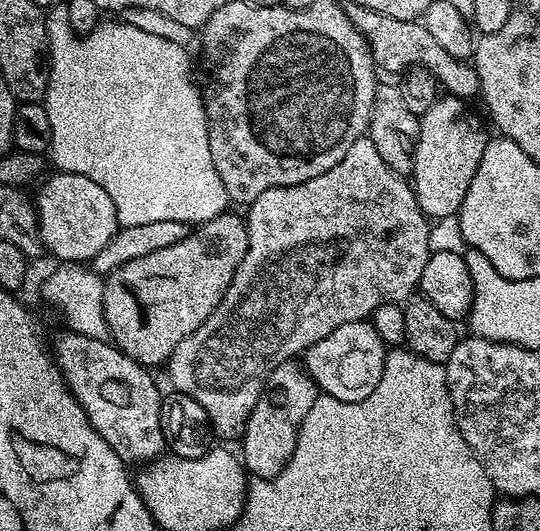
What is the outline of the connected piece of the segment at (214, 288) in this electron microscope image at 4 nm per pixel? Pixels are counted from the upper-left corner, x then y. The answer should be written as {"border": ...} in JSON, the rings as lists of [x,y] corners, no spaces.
{"border":[[[225,210],[219,216],[193,227],[182,242],[174,242],[174,246],[166,246],[166,250],[154,250],[154,254],[146,254],[146,258],[134,258],[134,262],[126,262],[126,266],[118,266],[107,273],[104,280],[104,309],[111,343],[134,358],[134,362],[145,366],[163,365],[174,354],[174,346],[178,346],[182,338],[194,334],[194,330],[198,330],[198,326],[214,314],[242,258],[246,258],[247,249],[248,226],[245,217]]]}

